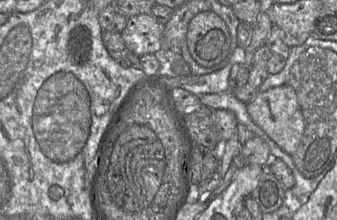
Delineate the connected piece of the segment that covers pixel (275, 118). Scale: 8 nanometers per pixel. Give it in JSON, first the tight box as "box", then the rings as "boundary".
{"box":[247,84,305,155],"boundary":[[[288,84],[258,92],[247,111],[264,132],[287,154],[293,155],[305,130],[294,89]]]}

